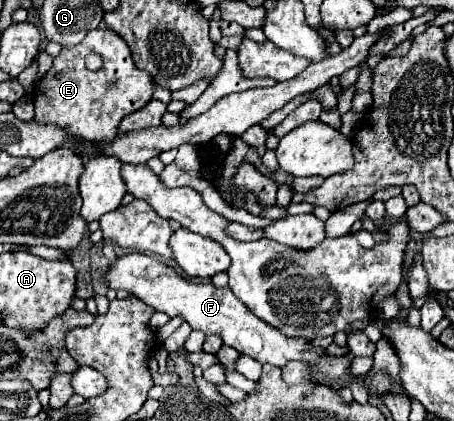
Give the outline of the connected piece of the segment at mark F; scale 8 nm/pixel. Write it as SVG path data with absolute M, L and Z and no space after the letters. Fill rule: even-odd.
M128 253L120 257L112 267L108 267L106 273L108 287L112 289L126 289L128 293L136 295L156 311L164 311L170 317L182 315L192 329L202 331L204 335L220 335L224 345L234 347L242 355L248 355L256 359L258 363L272 363L276 367L284 367L286 361L298 359L298 361L308 361L316 363L316 379L320 383L330 383L336 379L348 381L352 375L348 373L350 359L346 357L332 357L326 359L324 349L312 347L306 339L292 339L276 331L274 327L268 327L264 321L260 321L244 303L232 293L230 287L216 287L212 281L204 283L194 283L190 279L184 279L178 275L170 265L164 265L158 257L144 255L144 253Z

